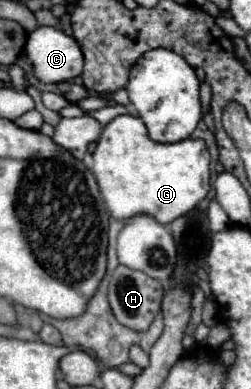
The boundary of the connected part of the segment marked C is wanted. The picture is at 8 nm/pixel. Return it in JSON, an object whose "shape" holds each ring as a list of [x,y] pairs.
{"shape":[[[38,27],[32,31],[26,51],[42,83],[60,83],[82,75],[84,57],[78,43],[56,27]]]}

